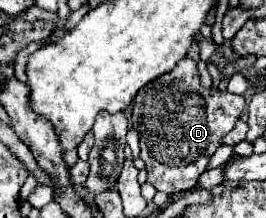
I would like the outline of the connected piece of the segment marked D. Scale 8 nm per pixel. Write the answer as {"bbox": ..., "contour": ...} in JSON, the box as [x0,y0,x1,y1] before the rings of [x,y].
{"bbox":[131,57,245,195],"contour":[[[185,57],[175,69],[139,89],[131,109],[131,125],[139,133],[141,159],[149,173],[147,181],[167,195],[193,189],[211,155],[221,147],[223,137],[235,127],[245,107],[243,95],[215,87],[203,89],[197,63],[191,57]]]}

